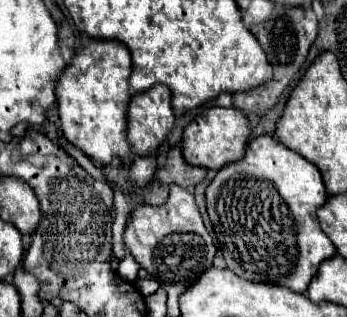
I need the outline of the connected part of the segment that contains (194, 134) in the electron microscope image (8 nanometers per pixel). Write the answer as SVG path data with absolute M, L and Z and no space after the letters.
M212 106L206 112L202 112L194 122L190 122L186 126L184 138L182 138L184 160L188 164L194 164L194 166L218 170L230 162L238 162L244 158L250 134L252 134L250 122L240 110Z

